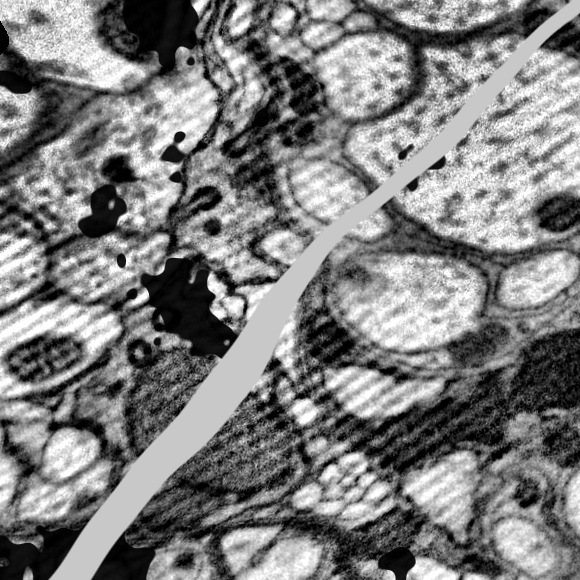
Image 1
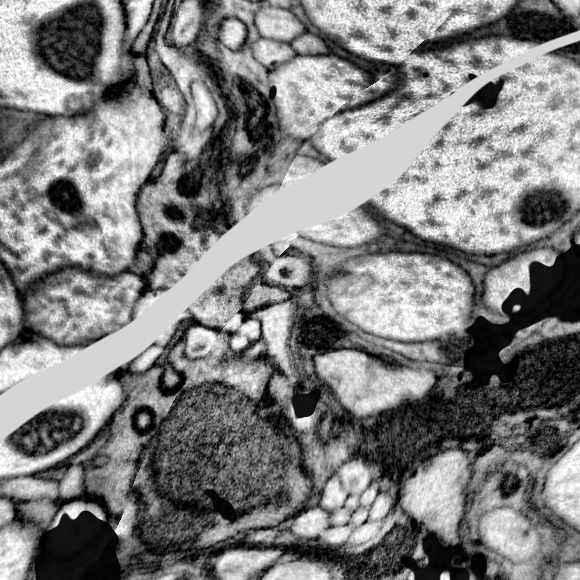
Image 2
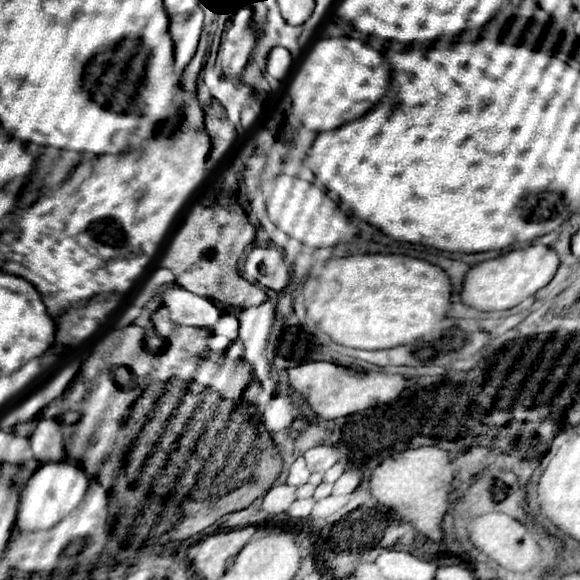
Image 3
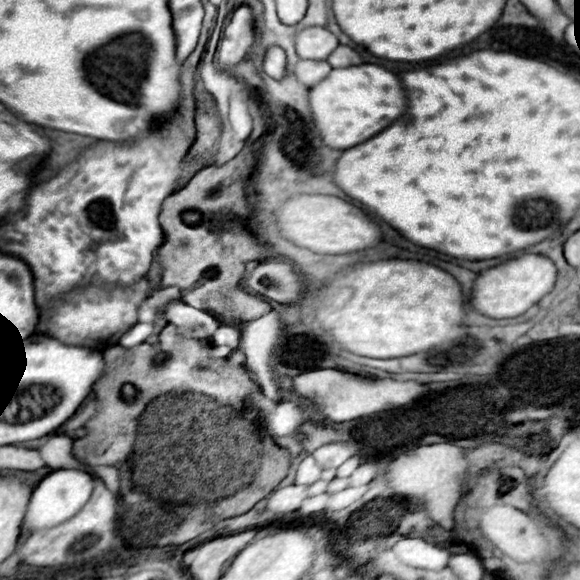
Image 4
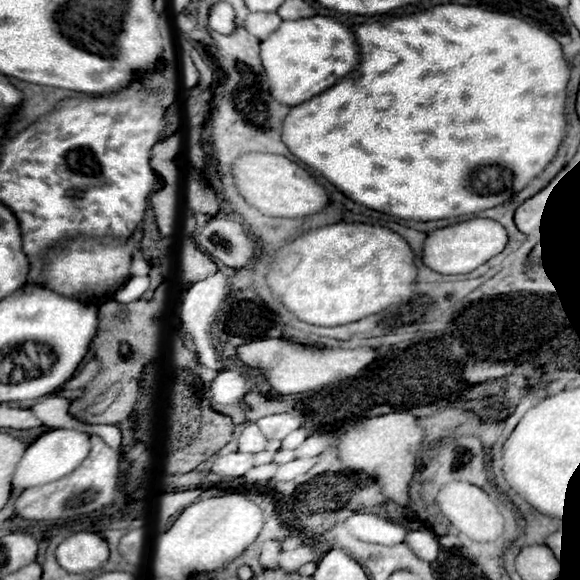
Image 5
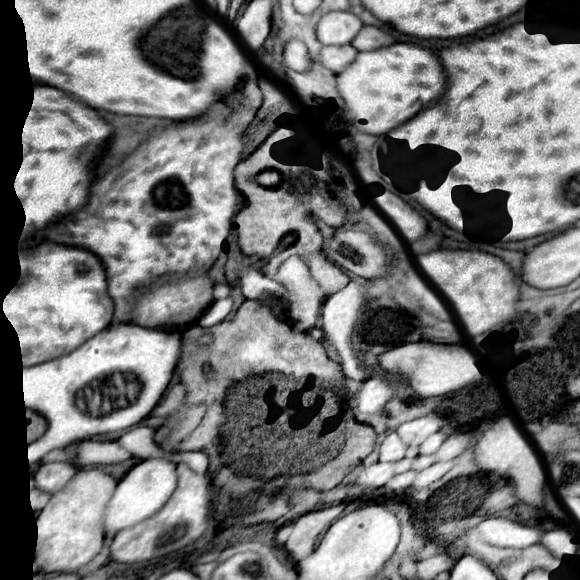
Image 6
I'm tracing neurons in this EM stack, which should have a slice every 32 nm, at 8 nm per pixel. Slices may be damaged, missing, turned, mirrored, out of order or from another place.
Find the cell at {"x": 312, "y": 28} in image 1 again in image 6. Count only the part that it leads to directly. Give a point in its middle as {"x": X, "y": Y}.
{"x": 338, "y": 58}

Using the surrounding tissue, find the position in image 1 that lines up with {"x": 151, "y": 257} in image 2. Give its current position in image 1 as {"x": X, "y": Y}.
{"x": 185, "y": 214}

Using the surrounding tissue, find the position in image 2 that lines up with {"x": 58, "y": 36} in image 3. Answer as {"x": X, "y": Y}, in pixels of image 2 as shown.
{"x": 15, "y": 1}

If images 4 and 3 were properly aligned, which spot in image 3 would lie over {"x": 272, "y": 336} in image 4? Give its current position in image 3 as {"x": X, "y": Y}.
{"x": 270, "y": 327}

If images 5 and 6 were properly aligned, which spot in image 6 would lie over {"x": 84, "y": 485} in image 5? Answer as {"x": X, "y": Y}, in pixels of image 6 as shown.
{"x": 174, "y": 520}

